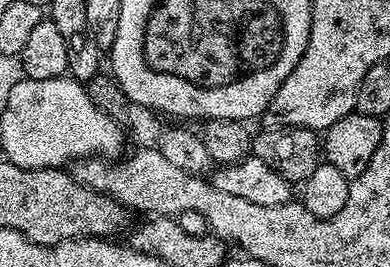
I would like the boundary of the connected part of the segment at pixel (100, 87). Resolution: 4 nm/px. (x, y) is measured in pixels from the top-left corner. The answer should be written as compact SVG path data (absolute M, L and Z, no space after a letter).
M100 72L95 74L85 85L90 99L106 111L110 118L124 130L131 133L131 131L135 132L143 127L143 142L141 144L144 149L157 149L165 156L166 160L172 161L177 168L182 168L190 174L205 176L212 171L212 160L202 137L198 133L186 128L183 134L155 134L155 130L166 130L169 124L162 121L155 111L129 100L125 96L124 90L117 85L115 78L110 73Z

